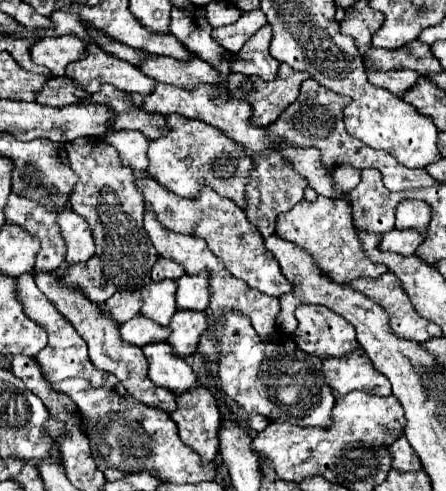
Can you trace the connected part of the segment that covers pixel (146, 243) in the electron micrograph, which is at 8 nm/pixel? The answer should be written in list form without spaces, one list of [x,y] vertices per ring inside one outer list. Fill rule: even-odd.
[[[77,138],[73,142],[65,144],[67,148],[67,156],[71,162],[73,172],[77,172],[79,182],[71,194],[71,208],[73,212],[77,212],[79,216],[83,216],[91,228],[97,252],[93,258],[89,258],[83,264],[73,264],[67,266],[61,274],[61,284],[67,288],[77,288],[83,292],[83,296],[87,300],[91,300],[93,304],[103,304],[105,300],[109,300],[115,292],[133,292],[133,290],[141,290],[143,286],[147,286],[151,282],[151,270],[155,266],[155,262],[159,260],[157,250],[153,248],[145,228],[143,228],[143,196],[137,190],[137,186],[133,184],[135,174],[131,168],[125,168],[117,156],[117,150],[109,148],[109,144],[105,144],[101,138]]]

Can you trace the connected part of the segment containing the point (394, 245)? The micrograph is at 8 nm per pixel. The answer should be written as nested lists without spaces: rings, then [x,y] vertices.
[[[391,230],[385,232],[379,240],[379,248],[385,252],[395,252],[401,256],[409,256],[415,254],[417,246],[423,242],[419,232],[413,230]]]

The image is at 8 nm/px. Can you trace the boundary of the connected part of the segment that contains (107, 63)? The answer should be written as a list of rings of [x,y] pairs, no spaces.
[[[87,44],[85,58],[75,60],[67,66],[65,76],[77,84],[77,88],[93,94],[99,92],[101,84],[113,84],[123,92],[145,94],[153,90],[153,80],[143,72],[137,72],[137,66],[119,60],[105,52],[99,44]]]

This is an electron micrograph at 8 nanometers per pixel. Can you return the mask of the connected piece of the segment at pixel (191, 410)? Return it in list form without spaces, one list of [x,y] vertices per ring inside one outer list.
[[[201,386],[193,396],[177,396],[177,410],[171,412],[171,418],[177,422],[181,442],[199,454],[201,464],[215,462],[221,416],[211,392]]]

